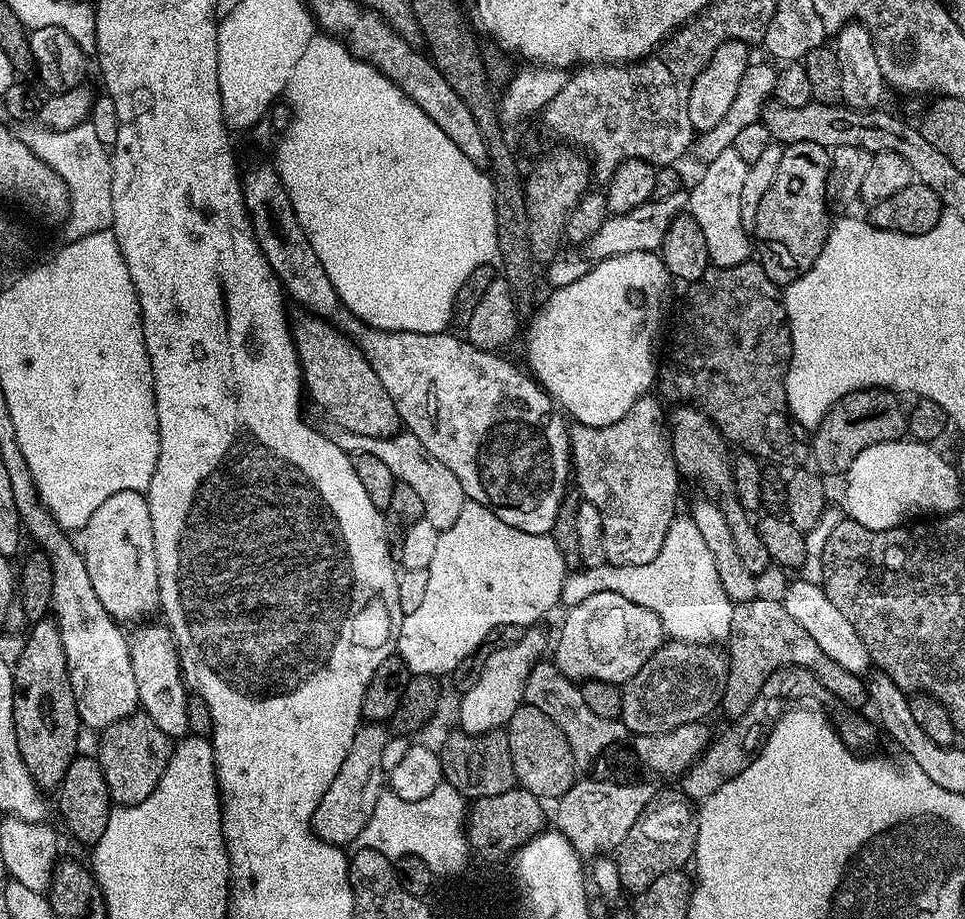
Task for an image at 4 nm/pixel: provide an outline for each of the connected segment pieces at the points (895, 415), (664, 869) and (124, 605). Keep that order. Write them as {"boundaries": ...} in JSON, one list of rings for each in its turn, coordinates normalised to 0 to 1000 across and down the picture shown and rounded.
{"boundaries":[[[[896,422],[894,427],[877,429],[852,455],[839,474],[839,496],[851,515],[878,515],[879,508],[902,485],[938,478],[941,470],[939,444],[933,441],[934,432],[914,422]]],[[[677,865],[661,894],[653,899],[653,908],[649,908],[636,931],[642,964],[648,972],[666,973],[686,951],[708,946],[708,940],[718,935],[721,925],[721,889],[718,876],[708,865]]],[[[123,535],[122,538],[118,538],[114,542],[110,542],[110,546],[106,546],[105,548],[103,548],[103,551],[99,552],[98,555],[96,555],[96,557],[93,559],[93,564],[89,568],[89,572],[87,573],[87,576],[85,576],[85,578],[82,580],[82,583],[81,583],[81,595],[82,595],[83,600],[86,601],[86,603],[87,603],[87,610],[89,612],[89,621],[92,622],[93,633],[97,637],[97,646],[102,646],[102,655],[106,655],[106,659],[110,659],[110,664],[112,665],[112,667],[114,667],[114,669],[116,669],[117,674],[120,675],[121,679],[123,679],[125,681],[134,681],[133,679],[139,678],[140,675],[146,674],[145,676],[148,676],[150,672],[153,672],[153,671],[148,672],[148,670],[155,669],[158,665],[161,667],[163,665],[163,663],[165,663],[165,661],[166,661],[166,643],[164,642],[164,612],[162,610],[162,604],[160,603],[160,577],[158,576],[158,569],[155,568],[155,551],[153,550],[153,542],[152,542],[152,539],[150,539],[150,536],[147,536],[147,535]]]]}

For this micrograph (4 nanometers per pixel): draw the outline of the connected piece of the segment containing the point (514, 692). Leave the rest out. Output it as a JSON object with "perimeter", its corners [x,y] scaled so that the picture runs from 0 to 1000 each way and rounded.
{"perimeter":[[[551,681],[544,687],[542,694],[528,705],[515,705],[501,715],[502,724],[493,736],[489,749],[482,748],[478,760],[476,791],[486,801],[501,797],[513,797],[525,789],[530,779],[543,765],[543,748],[549,729],[561,717],[564,704],[569,704],[570,696],[564,693],[563,682]]]}

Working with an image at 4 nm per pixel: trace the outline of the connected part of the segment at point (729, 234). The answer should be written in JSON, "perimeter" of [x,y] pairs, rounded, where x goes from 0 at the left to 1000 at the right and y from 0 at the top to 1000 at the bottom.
{"perimeter":[[[758,160],[749,163],[744,172],[731,177],[727,184],[730,188],[726,189],[725,197],[713,209],[712,230],[719,237],[719,242],[723,242],[723,250],[727,250],[727,259],[732,259],[732,272],[737,291],[755,292],[772,287],[781,274],[780,258],[769,237],[769,201],[773,198],[775,178],[763,166],[763,162]]]}

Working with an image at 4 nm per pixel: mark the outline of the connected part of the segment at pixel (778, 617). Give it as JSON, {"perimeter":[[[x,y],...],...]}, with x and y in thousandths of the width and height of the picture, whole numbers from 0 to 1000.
{"perimeter":[[[784,651],[774,653],[768,657],[761,657],[761,672],[756,672],[756,690],[752,697],[752,709],[756,717],[754,720],[754,741],[752,742],[752,751],[748,763],[748,775],[751,775],[754,781],[766,781],[769,777],[773,777],[773,773],[781,764],[781,760],[785,760],[794,738],[798,738],[800,731],[805,731],[805,729],[813,725],[839,728],[850,739],[850,745],[854,748],[855,754],[859,758],[861,756],[867,757],[875,766],[896,765],[896,741],[890,734],[875,729],[873,725],[868,725],[864,717],[860,716],[831,686],[831,682],[827,681],[826,677],[823,677],[822,672],[819,672],[819,668],[815,666],[807,652],[791,653],[791,651]]]}

